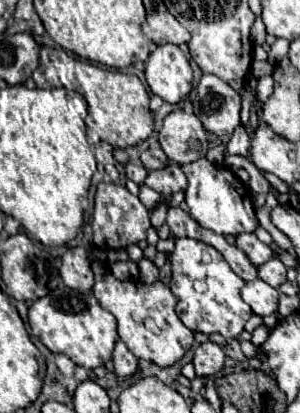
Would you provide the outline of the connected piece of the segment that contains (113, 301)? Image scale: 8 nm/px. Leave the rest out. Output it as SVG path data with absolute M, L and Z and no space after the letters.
M92 258L92 268L94 268L94 276L96 276L96 284L94 284L94 296L100 302L100 306L104 310L108 310L116 322L118 322L118 336L120 340L128 346L128 350L142 360L150 360L160 368L172 366L176 364L184 352L192 346L194 342L194 334L190 332L190 328L186 328L182 324L182 320L178 320L174 308L178 298L170 292L168 286L164 286L160 280L154 284L144 284L140 280L132 282L132 280L116 280L112 276L112 272L98 264Z

